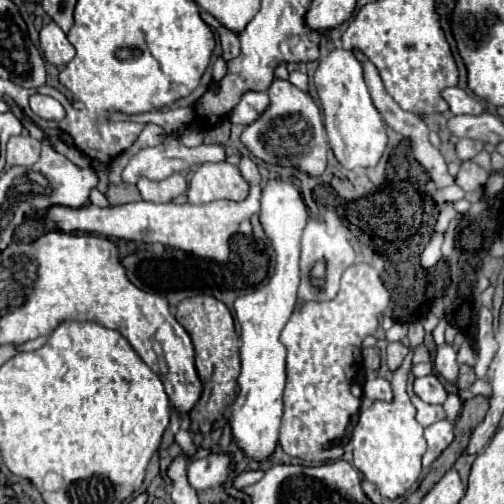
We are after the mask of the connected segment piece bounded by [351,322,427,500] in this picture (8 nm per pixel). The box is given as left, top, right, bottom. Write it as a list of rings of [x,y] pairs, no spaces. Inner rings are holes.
[[[420,322],[409,325],[407,338],[410,342],[409,356],[401,364],[401,368],[393,374],[393,402],[373,402],[369,408],[363,408],[359,412],[357,426],[353,430],[351,442],[353,442],[353,458],[355,468],[363,474],[363,478],[371,484],[375,484],[385,498],[401,498],[405,492],[417,482],[421,476],[421,456],[425,454],[425,438],[423,438],[423,426],[415,418],[415,406],[411,404],[405,384],[407,384],[407,372],[412,366],[413,348],[423,343],[425,331]]]

